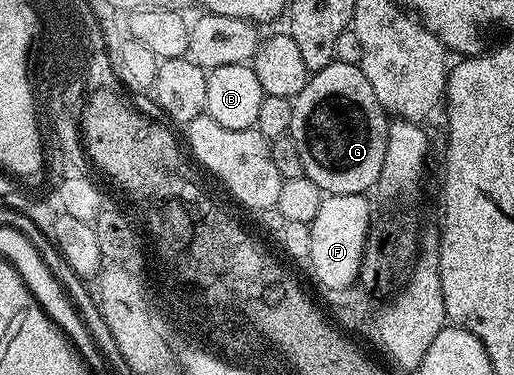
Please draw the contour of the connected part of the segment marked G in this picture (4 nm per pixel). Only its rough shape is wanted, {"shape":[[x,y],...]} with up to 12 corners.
{"shape":[[330,62],[293,99],[305,177],[361,194],[389,115],[362,69]]}

